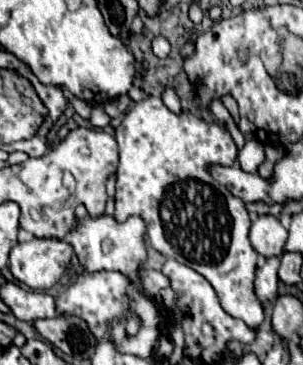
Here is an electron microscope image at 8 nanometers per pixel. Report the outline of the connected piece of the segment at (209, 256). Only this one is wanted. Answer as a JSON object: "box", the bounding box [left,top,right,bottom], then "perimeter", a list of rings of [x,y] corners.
{"box":[115,97,265,331],"perimeter":[[[147,97],[127,111],[123,123],[115,129],[115,137],[121,157],[117,167],[115,219],[125,221],[129,215],[141,217],[147,223],[149,241],[159,253],[201,273],[217,291],[221,307],[257,331],[265,319],[265,313],[253,285],[257,271],[257,251],[249,243],[249,213],[243,201],[233,197],[229,189],[219,185],[207,171],[207,165],[215,163],[233,165],[237,147],[229,131],[223,125],[205,123],[189,111],[175,115],[161,103],[161,97]]]}

